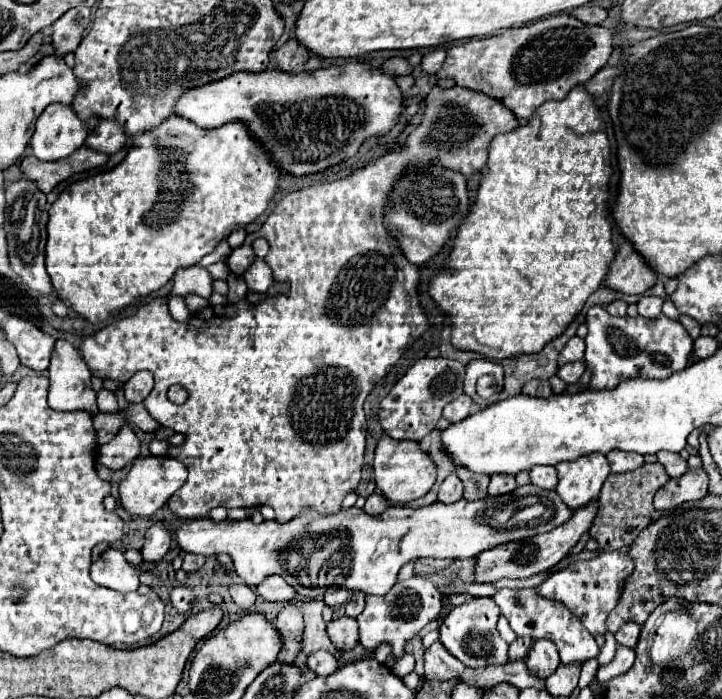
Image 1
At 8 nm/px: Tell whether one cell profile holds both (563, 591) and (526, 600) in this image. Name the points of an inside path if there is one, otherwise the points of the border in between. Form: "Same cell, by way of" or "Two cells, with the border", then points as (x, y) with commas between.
Two cells, with the border (535, 588), (535, 593), (538, 593), (539, 597), (561, 602), (584, 625), (584, 628), (592, 636), (595, 636)

